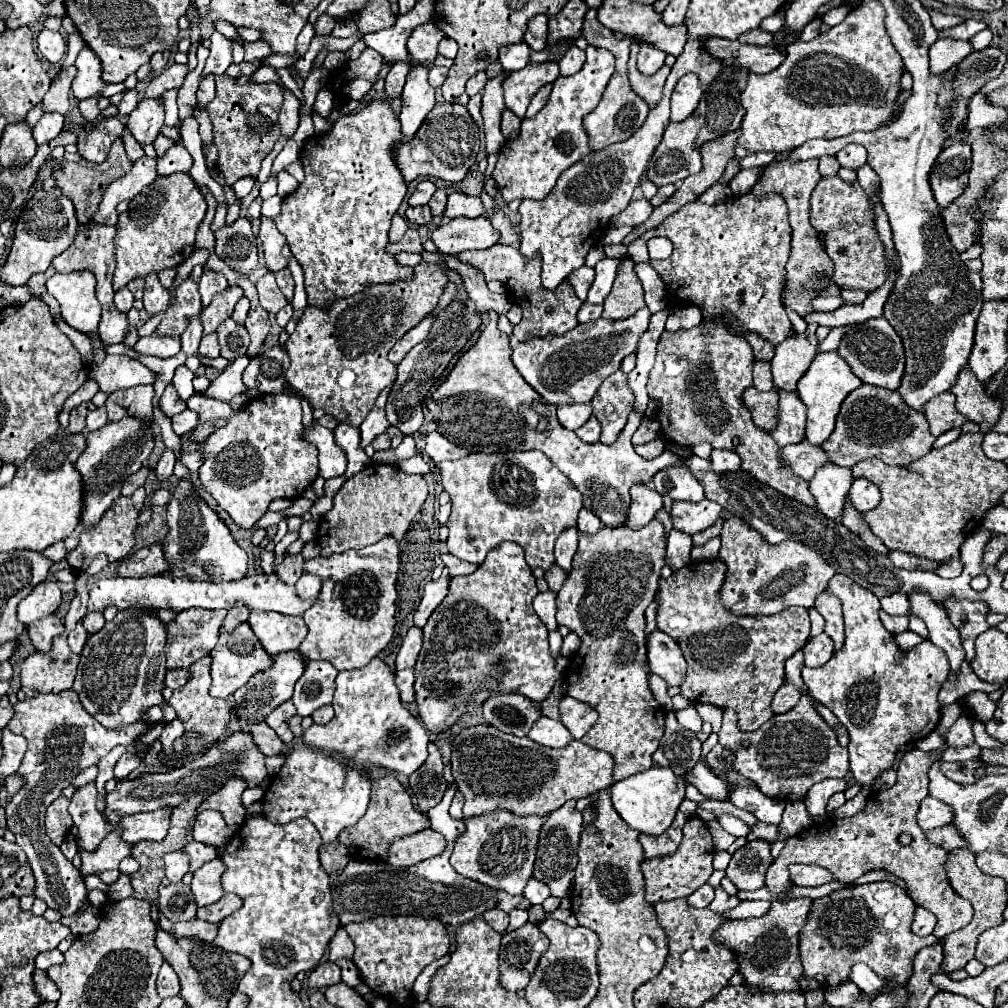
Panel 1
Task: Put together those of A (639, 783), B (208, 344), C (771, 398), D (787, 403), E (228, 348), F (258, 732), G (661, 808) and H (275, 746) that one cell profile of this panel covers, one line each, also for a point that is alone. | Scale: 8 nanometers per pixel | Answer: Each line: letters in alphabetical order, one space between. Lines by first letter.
A G
B
C
D
E
F H

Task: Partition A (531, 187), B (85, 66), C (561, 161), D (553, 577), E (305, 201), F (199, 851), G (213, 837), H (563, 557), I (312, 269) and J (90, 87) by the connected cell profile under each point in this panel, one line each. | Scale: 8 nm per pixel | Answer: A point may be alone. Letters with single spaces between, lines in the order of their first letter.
A C
B J
D
E I
F
G
H

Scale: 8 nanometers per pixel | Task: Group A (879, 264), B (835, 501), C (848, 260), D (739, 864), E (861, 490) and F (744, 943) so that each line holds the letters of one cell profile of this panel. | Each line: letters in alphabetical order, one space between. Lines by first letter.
A C
B
D
E
F

